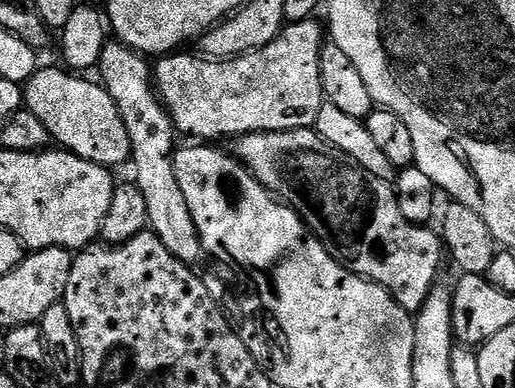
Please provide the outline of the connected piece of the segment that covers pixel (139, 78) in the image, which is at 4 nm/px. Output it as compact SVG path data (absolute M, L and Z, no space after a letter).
M106 44L99 66L100 80L111 99L115 99L115 107L119 107L119 115L128 129L132 145L132 180L139 191L143 191L143 199L147 202L149 229L161 240L163 247L175 255L175 259L184 265L196 266L197 260L203 257L201 236L199 227L195 227L195 219L191 219L191 211L179 187L179 179L175 179L172 158L175 152L173 120L157 95L150 62L145 61L148 60L128 45Z

